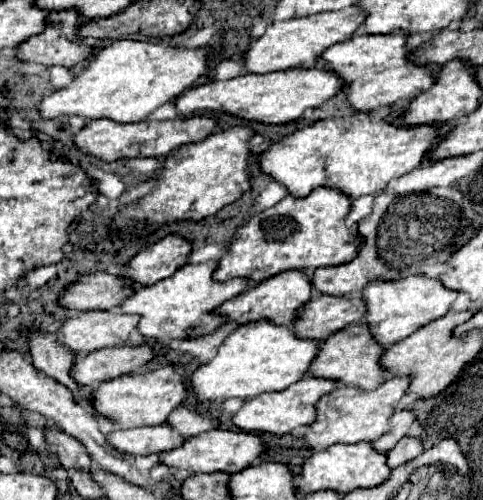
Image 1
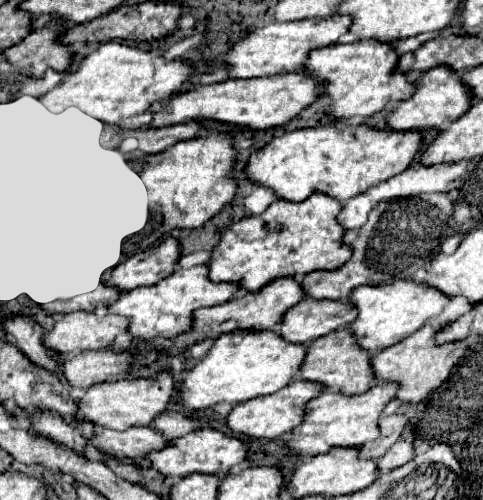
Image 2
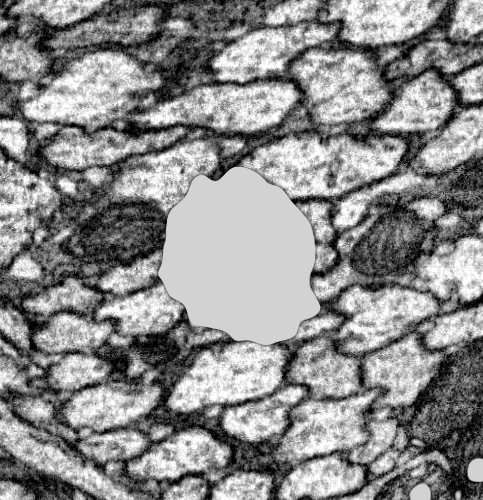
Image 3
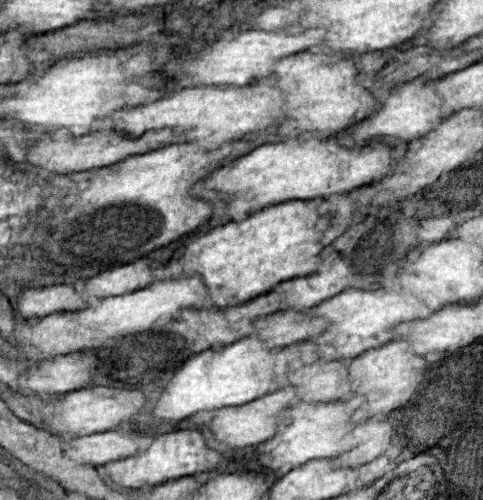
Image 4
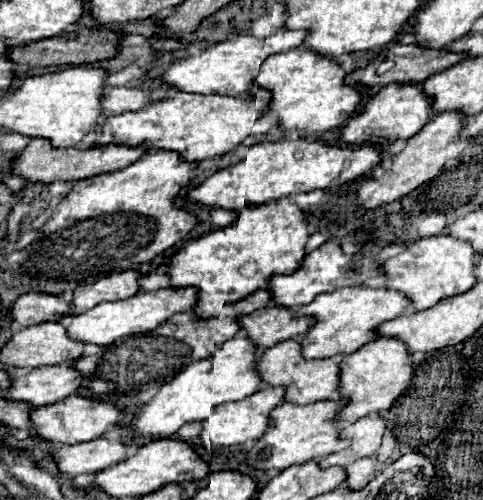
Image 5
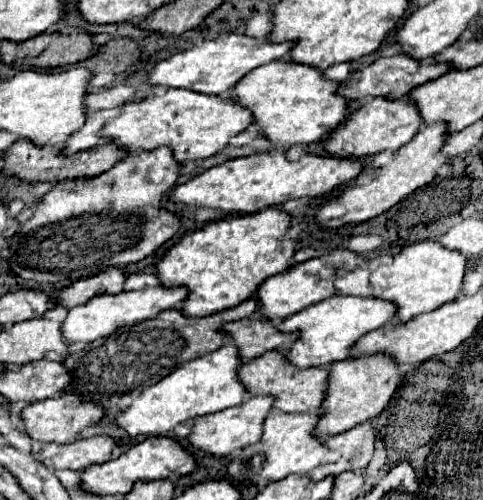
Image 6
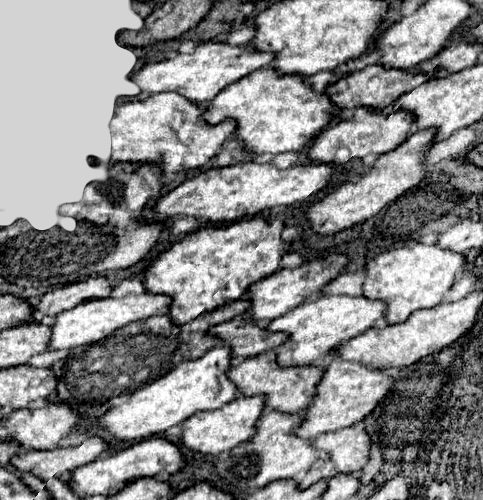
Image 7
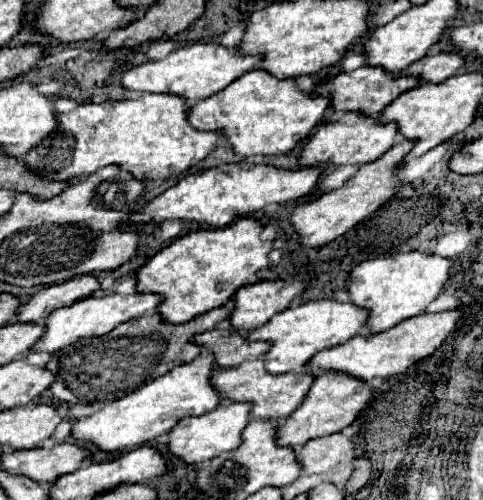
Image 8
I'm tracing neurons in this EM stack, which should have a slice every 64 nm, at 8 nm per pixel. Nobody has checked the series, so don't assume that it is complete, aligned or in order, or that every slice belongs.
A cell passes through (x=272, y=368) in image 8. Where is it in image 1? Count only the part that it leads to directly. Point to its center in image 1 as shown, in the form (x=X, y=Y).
(x=395, y=309)

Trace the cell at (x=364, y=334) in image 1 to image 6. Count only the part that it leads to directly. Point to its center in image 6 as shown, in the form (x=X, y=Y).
(x=298, y=391)

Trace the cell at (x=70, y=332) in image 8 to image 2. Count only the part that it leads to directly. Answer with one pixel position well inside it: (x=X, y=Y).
(x=162, y=311)

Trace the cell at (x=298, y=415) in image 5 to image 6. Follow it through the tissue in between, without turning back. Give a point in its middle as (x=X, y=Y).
(x=288, y=446)

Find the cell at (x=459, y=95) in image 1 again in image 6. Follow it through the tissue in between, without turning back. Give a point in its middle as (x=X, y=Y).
(x=383, y=125)

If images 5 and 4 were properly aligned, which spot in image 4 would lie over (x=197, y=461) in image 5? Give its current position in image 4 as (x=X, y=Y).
(x=198, y=455)

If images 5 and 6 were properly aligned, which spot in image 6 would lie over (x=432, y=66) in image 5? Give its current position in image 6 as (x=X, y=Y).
(x=431, y=72)

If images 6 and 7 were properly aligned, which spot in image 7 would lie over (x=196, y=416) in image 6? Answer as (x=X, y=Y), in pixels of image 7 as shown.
(x=199, y=412)

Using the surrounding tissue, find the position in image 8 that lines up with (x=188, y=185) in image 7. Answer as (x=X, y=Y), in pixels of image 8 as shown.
(x=191, y=181)

